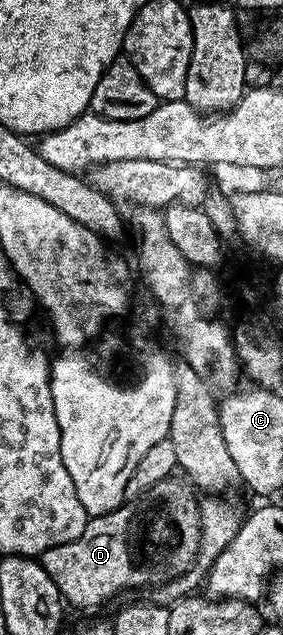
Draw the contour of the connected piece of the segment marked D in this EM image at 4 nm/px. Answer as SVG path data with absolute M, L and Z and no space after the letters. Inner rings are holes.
M185 479L161 480L135 500L126 500L116 510L103 516L89 517L80 538L44 550L40 563L48 578L56 582L56 590L60 590L63 601L69 607L71 604L74 608L94 608L126 587L164 584L175 576L181 576L187 568L195 567L202 546L202 509L199 497L194 495L195 491Z

